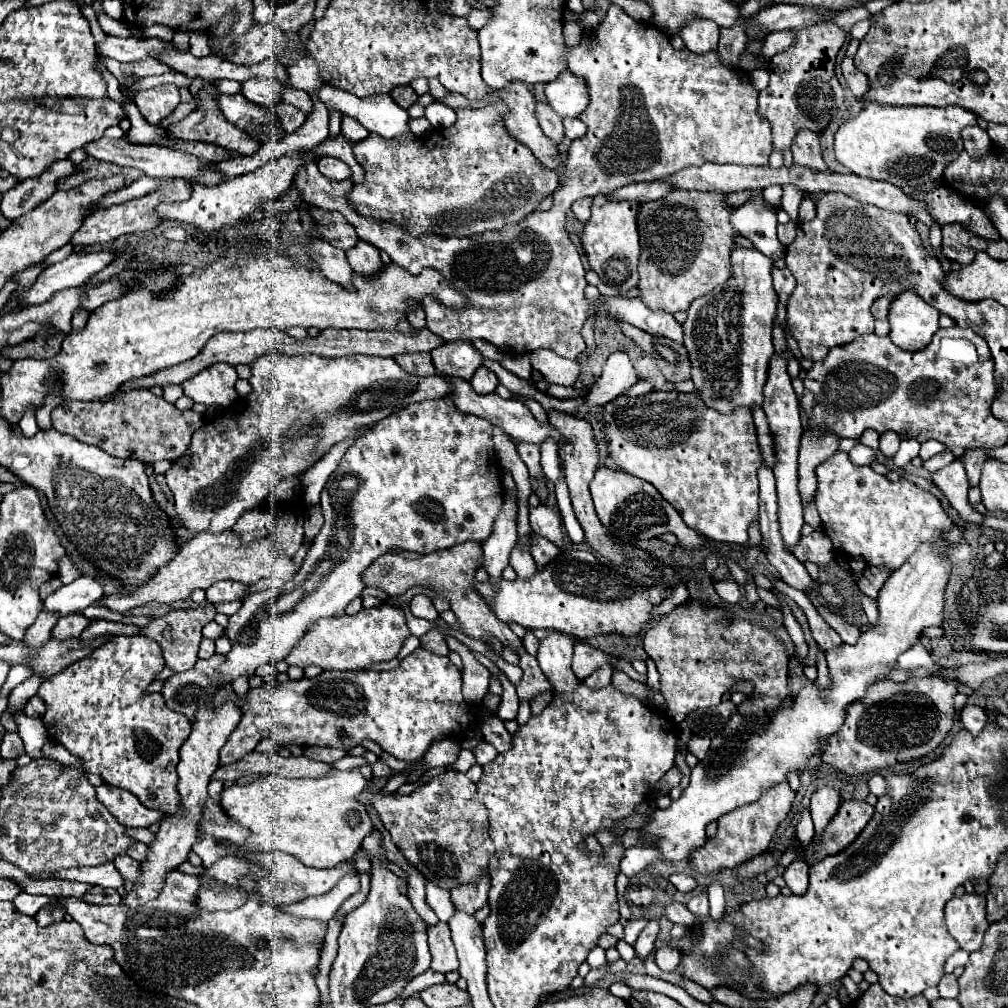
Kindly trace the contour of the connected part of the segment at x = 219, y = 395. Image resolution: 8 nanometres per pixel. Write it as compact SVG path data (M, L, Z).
M214 363L204 371L196 373L192 379L180 383L184 395L194 403L202 405L230 405L236 401L234 383L238 381L236 369L228 363Z

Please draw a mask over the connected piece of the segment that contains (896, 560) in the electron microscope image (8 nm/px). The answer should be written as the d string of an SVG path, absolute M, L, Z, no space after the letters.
M836 451L820 463L816 467L816 479L816 507L822 519L822 531L832 539L834 549L848 557L860 557L868 565L886 565L894 571L920 543L932 543L936 535L950 531L954 525L932 493L906 479L890 483L870 467L856 467L850 463L848 453Z

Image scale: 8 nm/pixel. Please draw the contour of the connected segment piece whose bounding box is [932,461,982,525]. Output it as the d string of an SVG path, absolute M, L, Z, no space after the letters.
M952 461L940 471L932 473L932 483L946 495L950 505L958 511L958 515L974 525L982 525L982 515L972 509L968 503L968 479L964 473L964 465L960 461Z

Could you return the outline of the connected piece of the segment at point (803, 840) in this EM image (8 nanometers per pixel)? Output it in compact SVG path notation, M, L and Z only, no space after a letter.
M808 811L802 813L802 819L800 819L798 827L796 827L796 837L798 837L798 841L800 841L800 845L804 849L810 847L810 843L814 839L814 827L812 827L812 819L810 819L810 813Z

